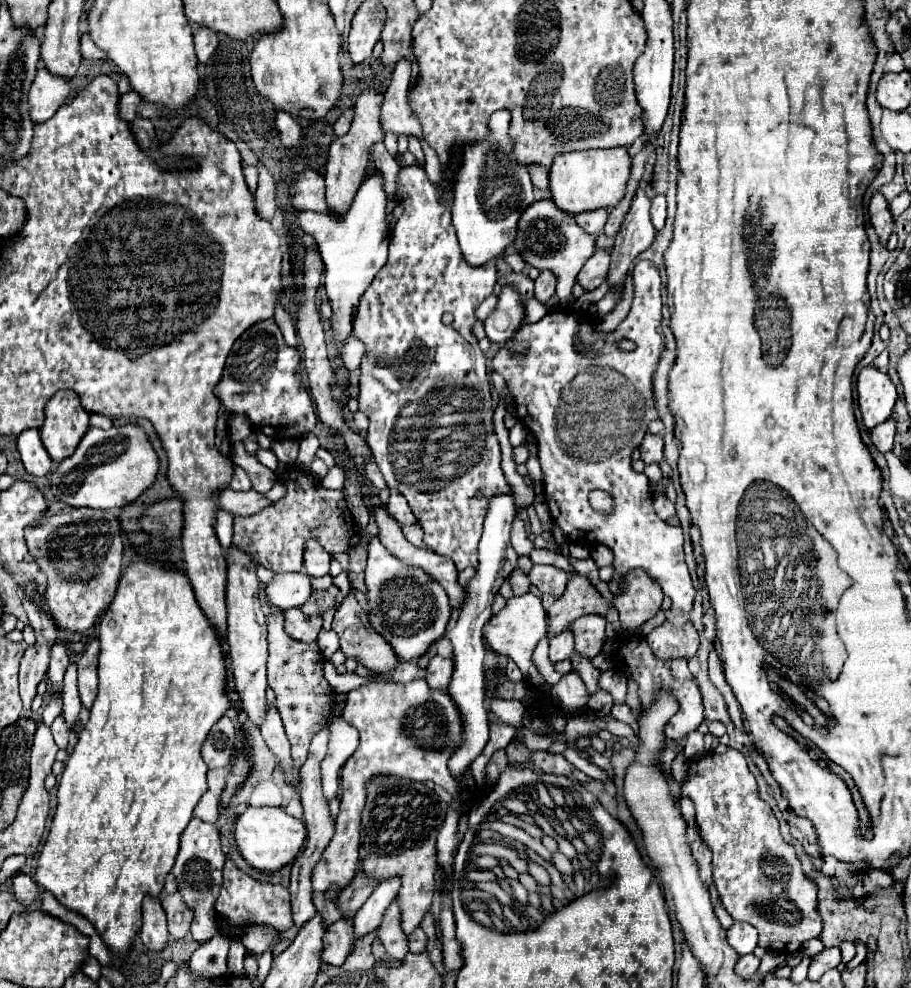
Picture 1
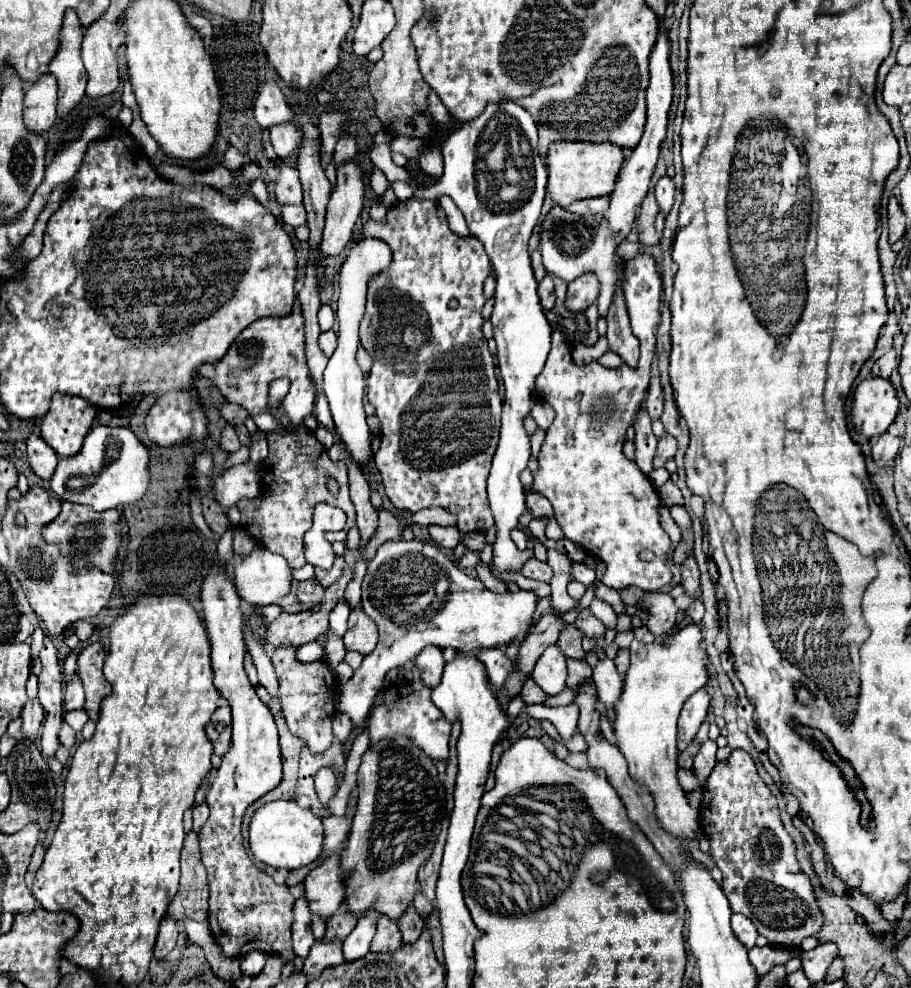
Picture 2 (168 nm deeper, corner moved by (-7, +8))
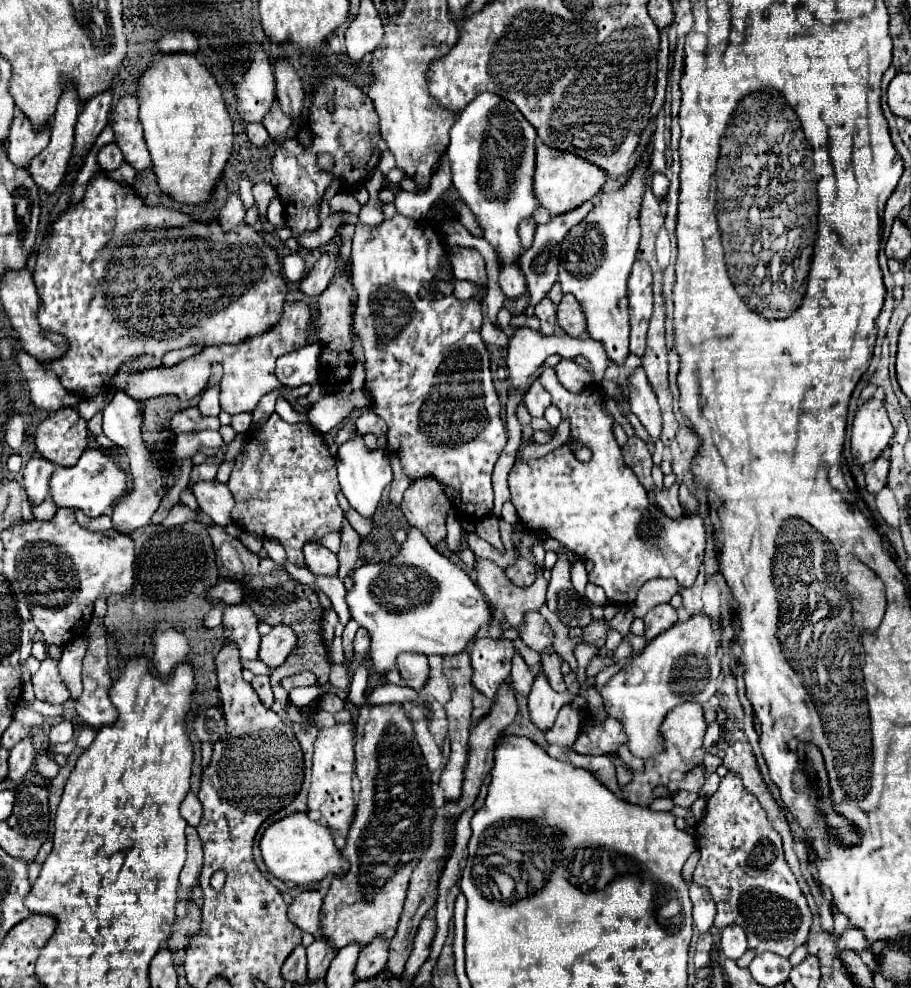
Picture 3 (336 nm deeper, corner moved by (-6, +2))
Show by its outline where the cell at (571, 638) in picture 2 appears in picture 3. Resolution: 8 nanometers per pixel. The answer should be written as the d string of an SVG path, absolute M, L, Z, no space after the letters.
M540 612L526 614L526 620L520 626L520 638L536 652L544 652L554 644L554 632L550 630L550 624L540 616Z

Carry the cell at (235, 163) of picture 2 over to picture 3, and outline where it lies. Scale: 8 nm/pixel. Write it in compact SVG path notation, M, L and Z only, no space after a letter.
M246 174L238 176L238 190L240 190L240 198L244 200L244 206L250 208L254 204L254 198L252 198L252 182L246 178Z

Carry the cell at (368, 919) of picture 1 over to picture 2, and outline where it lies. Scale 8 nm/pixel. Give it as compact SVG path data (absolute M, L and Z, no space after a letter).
M369 912L369 916L361 916L353 932L343 940L343 958L345 962L353 962L363 958L369 952L369 944L373 940L375 924L377 924L377 912Z

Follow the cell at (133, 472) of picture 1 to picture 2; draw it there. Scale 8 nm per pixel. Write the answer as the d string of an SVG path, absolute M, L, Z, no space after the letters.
M95 426L79 454L61 458L51 478L51 490L61 498L75 504L87 504L97 512L119 508L143 498L149 484L149 450L133 434L131 428Z

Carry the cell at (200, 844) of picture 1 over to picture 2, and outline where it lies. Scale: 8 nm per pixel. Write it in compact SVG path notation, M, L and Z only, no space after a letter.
M205 802L197 804L197 806L193 808L193 828L195 828L195 832L201 830L201 826L205 824L207 818L209 818L209 806L207 806Z

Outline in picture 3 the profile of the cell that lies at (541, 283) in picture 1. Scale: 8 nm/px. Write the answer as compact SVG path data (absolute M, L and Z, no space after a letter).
M546 296L544 300L540 300L540 302L536 304L534 314L540 318L540 330L550 336L550 334L554 332L556 324L558 324L558 322L556 322L556 304Z

